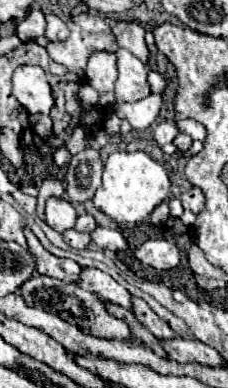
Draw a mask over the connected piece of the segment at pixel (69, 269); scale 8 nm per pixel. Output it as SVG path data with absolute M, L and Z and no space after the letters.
M25 228L25 238L29 244L29 252L37 256L37 272L39 274L59 278L59 280L67 280L67 282L79 282L81 266L77 262L67 260L67 258L57 258L51 252L47 252L29 228Z

